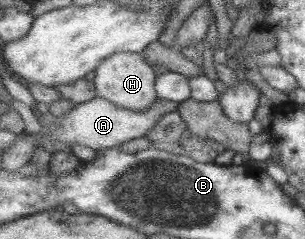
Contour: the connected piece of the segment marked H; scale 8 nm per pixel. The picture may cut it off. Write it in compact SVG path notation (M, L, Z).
M120 52L120 54L112 54L112 56L104 58L94 68L95 76L92 83L97 96L109 100L112 104L117 104L118 107L143 111L157 99L154 90L156 75L154 75L152 67L153 65L142 59L140 53Z

